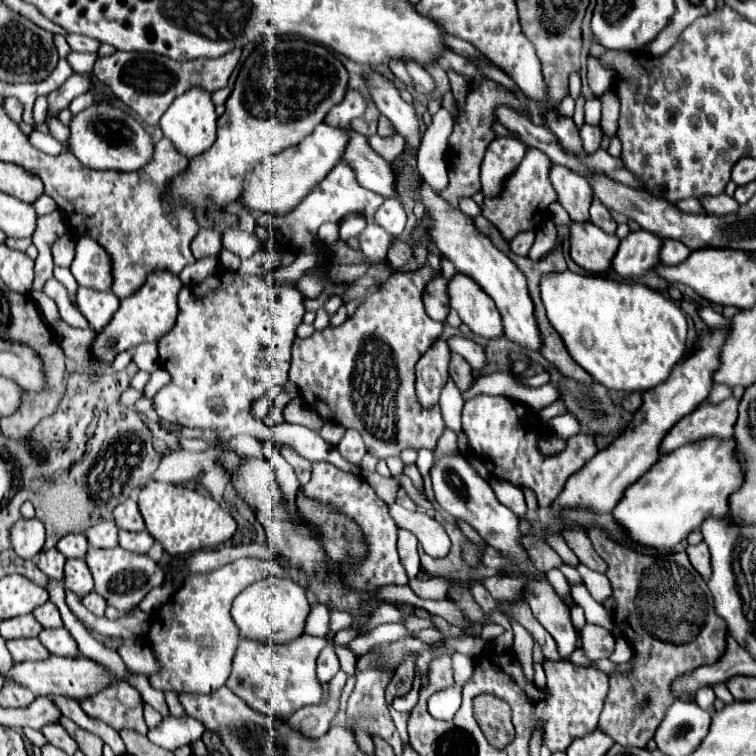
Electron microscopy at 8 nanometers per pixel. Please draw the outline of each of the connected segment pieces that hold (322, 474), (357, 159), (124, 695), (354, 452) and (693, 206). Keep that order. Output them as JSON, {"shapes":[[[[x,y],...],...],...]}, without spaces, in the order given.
{"shapes":[[[[314,463],[312,465],[312,479],[310,483],[306,483],[304,493],[308,497],[332,503],[332,507],[336,507],[338,511],[342,511],[344,515],[350,515],[356,523],[360,523],[366,541],[368,541],[368,557],[364,559],[362,565],[358,567],[350,567],[350,565],[342,565],[342,569],[346,571],[344,583],[354,589],[354,591],[374,591],[376,587],[386,585],[407,585],[409,580],[405,569],[400,563],[398,551],[396,551],[396,541],[398,541],[398,527],[394,523],[394,519],[388,513],[388,505],[374,493],[374,489],[358,475],[354,473],[346,473],[340,471],[338,467],[334,467],[332,463]]],[[[350,131],[350,143],[344,153],[344,161],[348,161],[358,177],[358,183],[370,191],[376,191],[382,197],[394,197],[400,201],[400,195],[394,185],[394,171],[390,169],[390,163],[386,163],[378,153],[370,149],[366,143],[366,137]]],[[[114,683],[102,691],[102,695],[94,695],[94,699],[86,699],[86,703],[80,705],[90,717],[104,721],[116,731],[130,729],[142,735],[148,733],[142,715],[144,701],[128,683]]],[[[346,429],[346,435],[342,437],[342,441],[338,443],[338,449],[340,453],[352,461],[354,465],[360,465],[360,459],[362,455],[366,453],[366,447],[364,447],[364,441],[360,437],[360,433],[356,429]]],[[[690,197],[690,199],[680,199],[680,201],[676,203],[676,207],[678,207],[680,211],[684,211],[684,213],[702,213],[702,205],[700,205],[698,199],[694,199],[694,197]]]]}

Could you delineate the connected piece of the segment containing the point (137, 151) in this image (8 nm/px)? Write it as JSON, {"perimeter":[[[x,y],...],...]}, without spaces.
{"perimeter":[[[96,103],[72,115],[68,129],[70,137],[66,149],[86,167],[138,171],[138,167],[144,167],[150,161],[150,153],[154,147],[150,135],[142,129],[136,119],[132,119],[126,111],[110,103]]]}

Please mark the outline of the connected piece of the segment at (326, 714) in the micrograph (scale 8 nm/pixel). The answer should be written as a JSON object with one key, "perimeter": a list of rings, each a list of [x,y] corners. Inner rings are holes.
{"perimeter":[[[308,705],[296,711],[288,721],[290,727],[300,731],[306,737],[320,737],[330,729],[330,721],[334,719],[334,713],[324,705]]]}

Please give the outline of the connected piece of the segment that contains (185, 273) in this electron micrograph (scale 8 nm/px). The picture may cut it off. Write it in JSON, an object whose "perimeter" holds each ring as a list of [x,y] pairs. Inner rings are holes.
{"perimeter":[[[202,257],[202,259],[196,259],[192,265],[186,265],[178,273],[178,277],[184,285],[186,283],[200,283],[202,279],[214,275],[216,269],[218,269],[218,257]]]}

